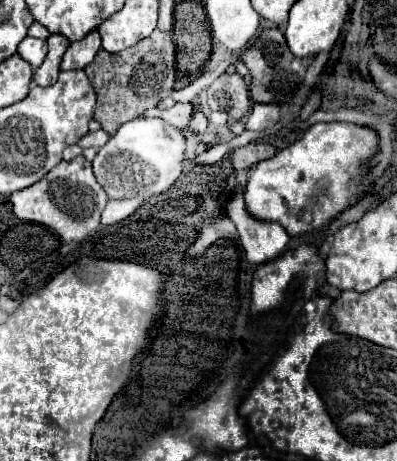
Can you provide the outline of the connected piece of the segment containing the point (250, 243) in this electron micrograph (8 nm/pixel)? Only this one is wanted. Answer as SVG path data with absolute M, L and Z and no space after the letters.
M237 192L227 204L227 216L235 222L241 246L251 264L263 264L277 258L289 242L289 234L281 224L261 222L259 218L253 218L249 214L243 192Z

